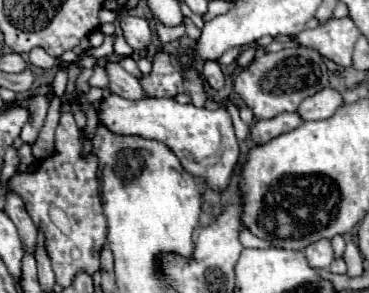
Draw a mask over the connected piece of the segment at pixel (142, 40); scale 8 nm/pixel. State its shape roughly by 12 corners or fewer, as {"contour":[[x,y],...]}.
{"contour":[[126,16],[120,22],[124,40],[134,50],[152,42],[146,18]]}

